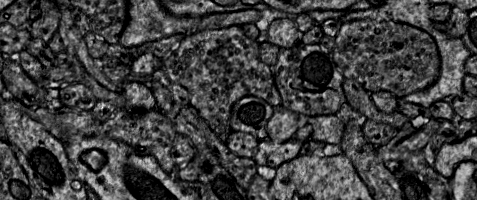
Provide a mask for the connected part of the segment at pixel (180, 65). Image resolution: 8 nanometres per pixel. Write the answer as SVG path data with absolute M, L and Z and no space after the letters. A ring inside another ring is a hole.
M238 25L186 36L178 48L162 59L162 67L170 82L188 90L190 106L224 143L233 131L230 126L232 107L241 98L255 96L274 108L281 106L272 67L260 60L259 42L248 38Z

